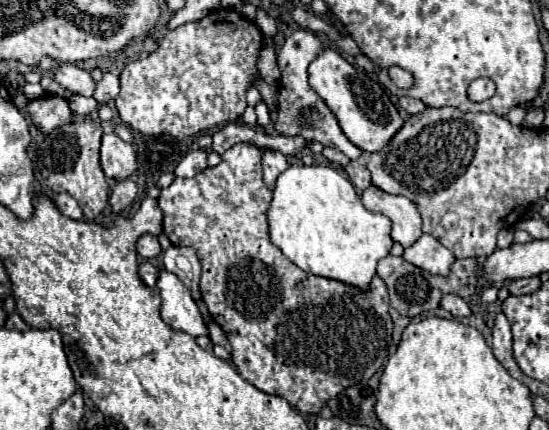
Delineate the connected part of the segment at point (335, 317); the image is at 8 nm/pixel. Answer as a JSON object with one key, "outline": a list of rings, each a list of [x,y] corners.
{"outline":[[[235,144],[221,156],[217,166],[205,168],[193,178],[175,178],[159,196],[163,230],[173,246],[195,248],[201,262],[199,288],[203,302],[227,334],[233,348],[231,360],[239,374],[261,392],[287,398],[301,414],[319,414],[331,398],[347,386],[367,382],[385,364],[393,332],[389,294],[379,276],[373,278],[369,290],[359,290],[337,280],[307,274],[269,242],[267,210],[273,194],[263,184],[261,154],[253,144]]]}

